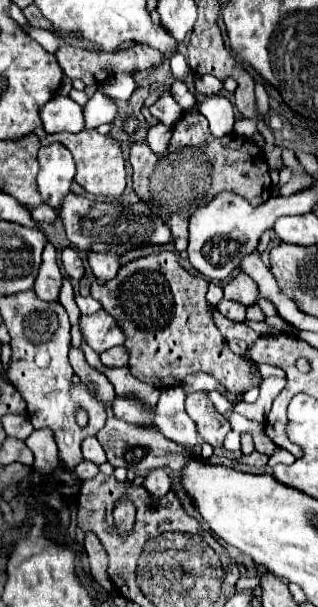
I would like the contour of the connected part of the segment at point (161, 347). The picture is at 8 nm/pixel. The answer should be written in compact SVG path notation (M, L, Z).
M162 250L130 262L108 282L94 280L90 294L126 334L124 348L128 352L128 368L138 380L152 386L168 386L182 382L188 374L208 372L230 392L246 392L258 386L256 372L228 348L218 332L206 290L208 282L204 278L188 274L174 252Z

